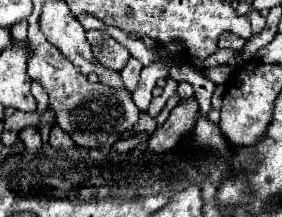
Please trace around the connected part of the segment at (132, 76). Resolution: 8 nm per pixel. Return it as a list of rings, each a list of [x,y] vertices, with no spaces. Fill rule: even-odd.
[[[130,58],[128,64],[126,64],[126,68],[120,72],[122,78],[124,78],[124,86],[126,86],[128,92],[134,92],[134,90],[136,90],[138,80],[140,80],[140,70],[142,70],[142,68],[144,68],[144,66],[142,66],[136,58]]]

